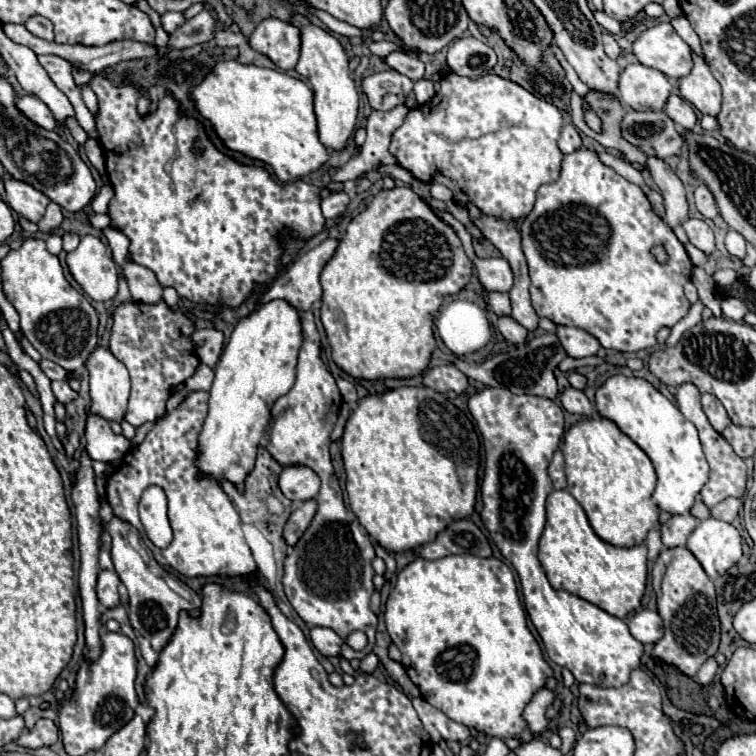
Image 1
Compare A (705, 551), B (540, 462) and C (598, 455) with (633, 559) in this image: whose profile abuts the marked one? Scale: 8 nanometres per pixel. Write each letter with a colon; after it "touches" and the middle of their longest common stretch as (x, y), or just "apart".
A: apart
B: touches (563, 588)
C: touches (593, 529)

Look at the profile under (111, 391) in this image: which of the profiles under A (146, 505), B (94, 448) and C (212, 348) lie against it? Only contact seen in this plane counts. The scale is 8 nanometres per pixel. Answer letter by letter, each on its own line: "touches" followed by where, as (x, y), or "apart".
A: apart
B: touches (100, 415)
C: apart

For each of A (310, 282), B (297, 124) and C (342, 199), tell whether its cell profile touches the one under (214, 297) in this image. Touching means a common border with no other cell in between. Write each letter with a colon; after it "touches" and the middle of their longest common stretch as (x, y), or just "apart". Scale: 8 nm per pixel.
A: touches (275, 278)
B: touches (290, 181)
C: touches (320, 209)

